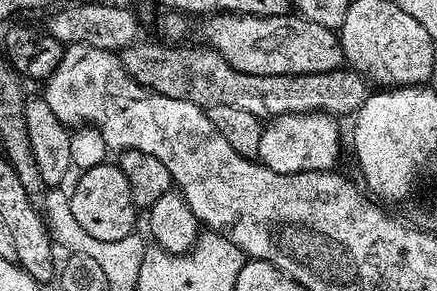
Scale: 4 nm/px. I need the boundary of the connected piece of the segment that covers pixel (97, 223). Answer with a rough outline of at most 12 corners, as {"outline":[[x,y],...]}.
{"outline":[[116,162],[76,176],[67,200],[100,241],[134,234],[139,209]]}

